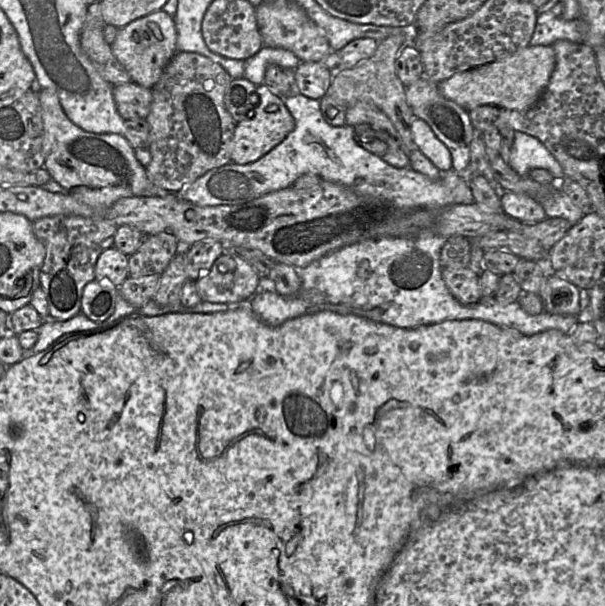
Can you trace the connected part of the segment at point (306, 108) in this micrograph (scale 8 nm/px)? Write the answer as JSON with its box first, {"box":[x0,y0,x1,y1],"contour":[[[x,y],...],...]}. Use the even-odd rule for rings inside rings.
{"box":[176,94,475,210],"contour":[[[302,94],[281,98],[295,120],[293,131],[281,143],[252,163],[228,163],[209,170],[176,194],[199,206],[239,205],[284,189],[300,176],[311,173],[354,192],[385,200],[403,210],[444,208],[475,202],[466,173],[459,174],[451,169],[442,172],[438,179],[430,179],[410,167],[395,168],[362,148],[354,138],[353,127],[346,124],[340,127],[329,125],[321,114],[318,99]]]}

